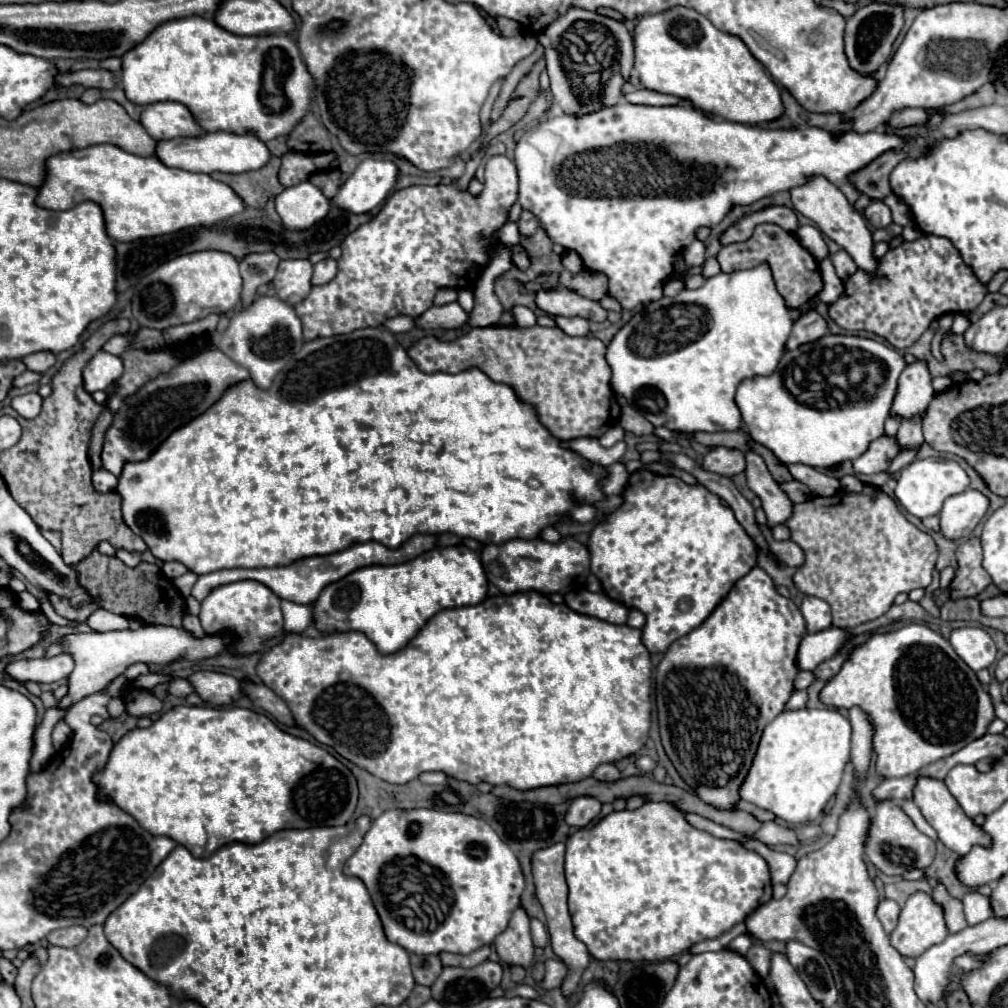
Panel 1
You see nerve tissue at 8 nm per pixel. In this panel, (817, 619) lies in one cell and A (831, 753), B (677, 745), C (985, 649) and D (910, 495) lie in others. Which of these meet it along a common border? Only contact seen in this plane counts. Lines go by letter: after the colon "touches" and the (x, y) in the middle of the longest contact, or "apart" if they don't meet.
A: apart
B: touches (802, 618)
C: apart
D: apart

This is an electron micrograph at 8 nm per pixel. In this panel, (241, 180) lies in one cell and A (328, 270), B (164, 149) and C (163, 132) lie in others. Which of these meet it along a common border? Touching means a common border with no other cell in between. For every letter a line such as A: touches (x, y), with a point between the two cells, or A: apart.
A: apart
B: touches (241, 172)
C: apart

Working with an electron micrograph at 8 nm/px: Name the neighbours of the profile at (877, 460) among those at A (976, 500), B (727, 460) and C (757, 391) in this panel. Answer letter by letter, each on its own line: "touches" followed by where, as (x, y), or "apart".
A: apart
B: apart
C: touches (868, 447)

